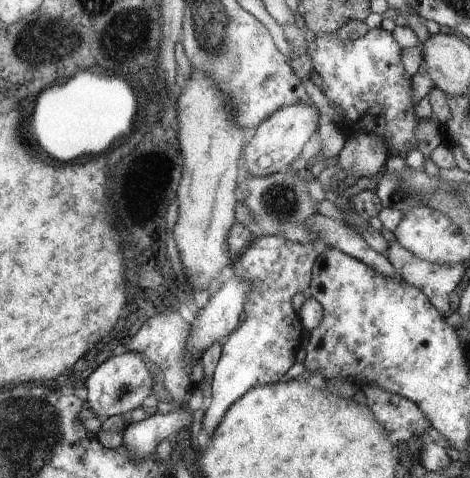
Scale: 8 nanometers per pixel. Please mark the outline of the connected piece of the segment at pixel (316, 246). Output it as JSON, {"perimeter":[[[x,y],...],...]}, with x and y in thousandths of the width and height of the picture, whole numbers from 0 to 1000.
{"perimeter":[[[553,490],[534,515],[504,533],[500,563],[494,569],[530,579],[540,590],[540,607],[532,613],[528,632],[519,640],[526,665],[474,720],[470,745],[455,776],[451,833],[443,837],[436,866],[432,866],[432,895],[447,916],[453,912],[457,895],[470,887],[470,879],[487,854],[523,826],[534,812],[564,808],[564,803],[589,803],[594,795],[606,791],[615,770],[630,759],[628,745],[634,732],[645,728],[640,703],[651,703],[651,699],[645,695],[649,686],[645,686],[643,669],[636,669],[634,653],[623,646],[621,623],[634,611],[657,613],[664,559],[677,538],[702,517],[679,502],[623,508],[594,494]]]}

